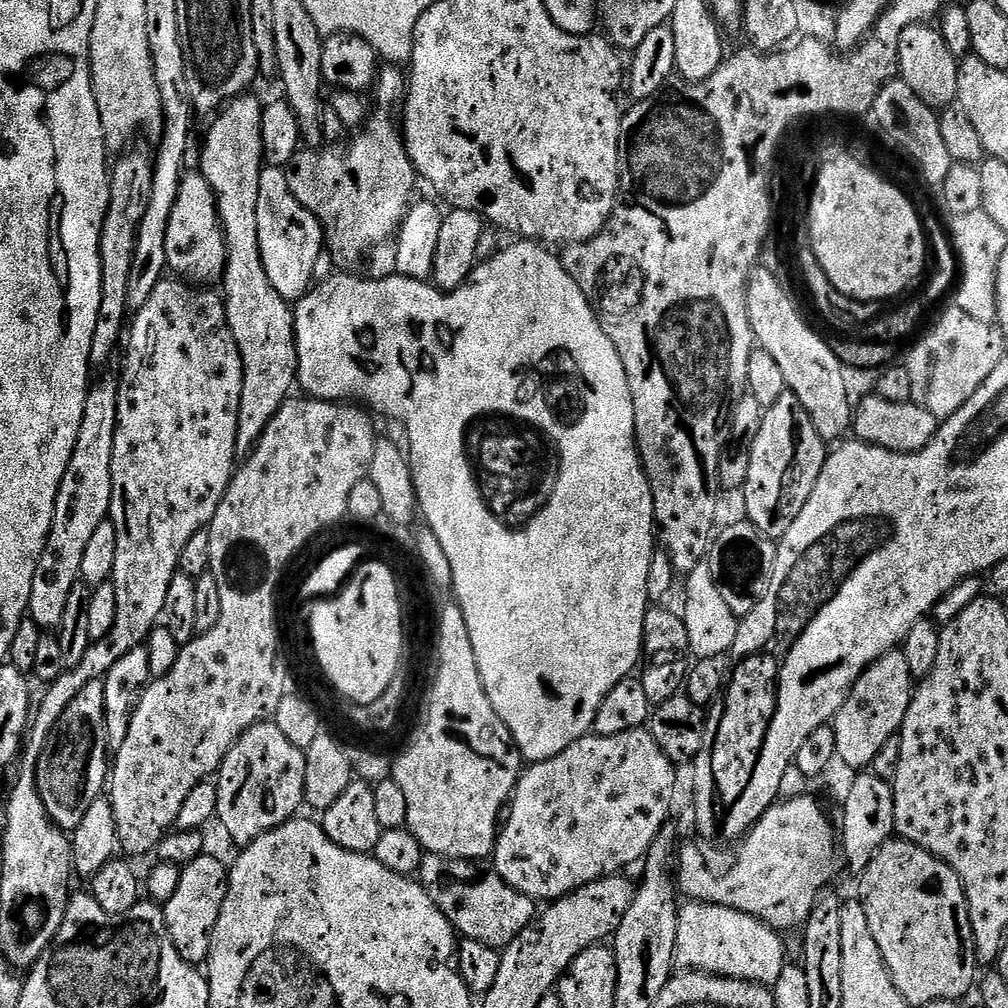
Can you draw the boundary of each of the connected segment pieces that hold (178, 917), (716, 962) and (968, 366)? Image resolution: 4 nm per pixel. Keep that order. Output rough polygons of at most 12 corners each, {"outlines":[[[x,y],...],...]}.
{"outlines":[[[198,855],[162,904],[168,933],[203,965],[228,896],[230,868]],[[721,904],[680,908],[681,969],[774,984],[781,935]],[[955,306],[906,366],[919,403],[953,416],[1006,355],[999,327]]]}

